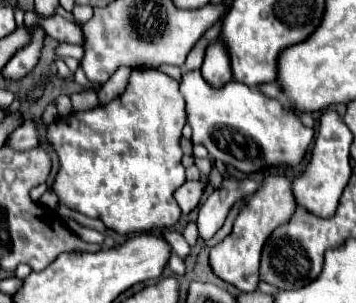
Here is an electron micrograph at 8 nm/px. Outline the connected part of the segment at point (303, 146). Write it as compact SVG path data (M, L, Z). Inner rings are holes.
M200 70L182 72L180 92L186 98L186 120L192 126L192 142L202 144L208 154L236 170L250 174L270 168L272 164L300 164L306 154L314 130L304 126L296 114L286 114L282 102L268 98L258 86L242 86L242 82L226 82L226 86L210 86Z

